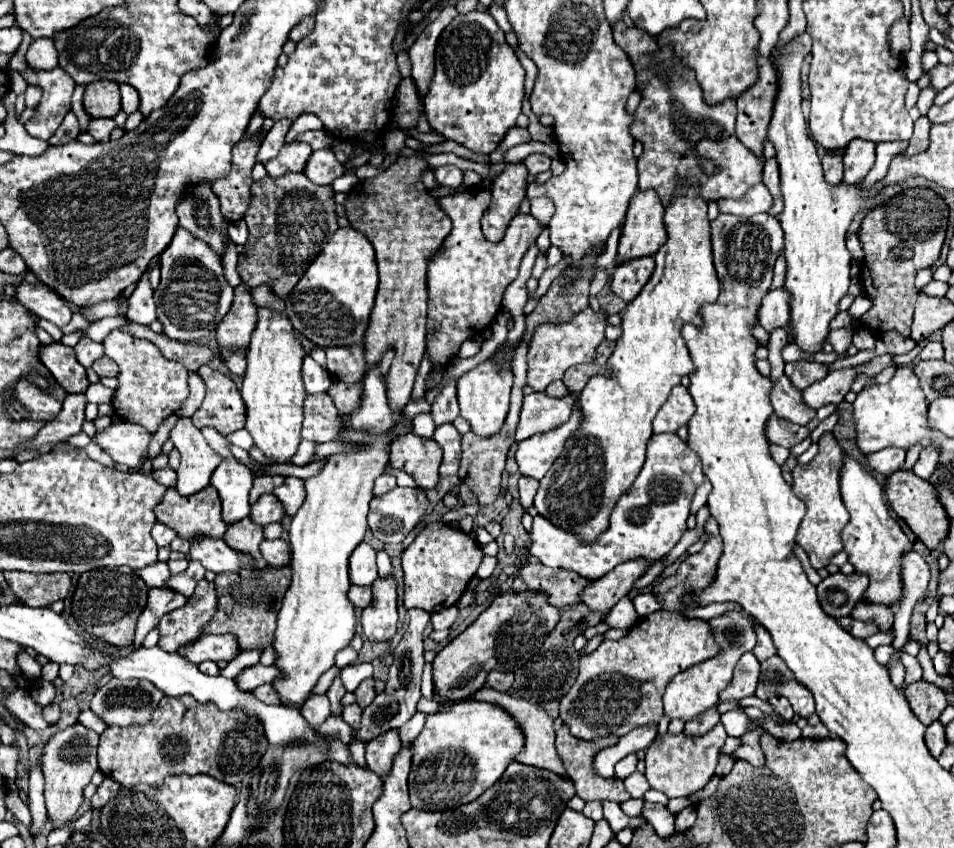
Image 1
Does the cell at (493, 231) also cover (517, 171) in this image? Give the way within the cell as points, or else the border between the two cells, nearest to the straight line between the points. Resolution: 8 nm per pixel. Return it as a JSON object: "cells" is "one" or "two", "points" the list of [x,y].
{"cells":"one","points":[[497,232],[504,222]]}

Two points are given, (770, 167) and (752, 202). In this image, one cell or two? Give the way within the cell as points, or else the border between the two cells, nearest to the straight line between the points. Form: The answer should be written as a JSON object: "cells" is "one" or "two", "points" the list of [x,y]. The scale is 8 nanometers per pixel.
{"cells":"two","points":[[763,183],[766,185],[766,188],[768,188],[770,194],[772,195],[772,198],[774,199],[773,208],[769,211],[769,213]]}

